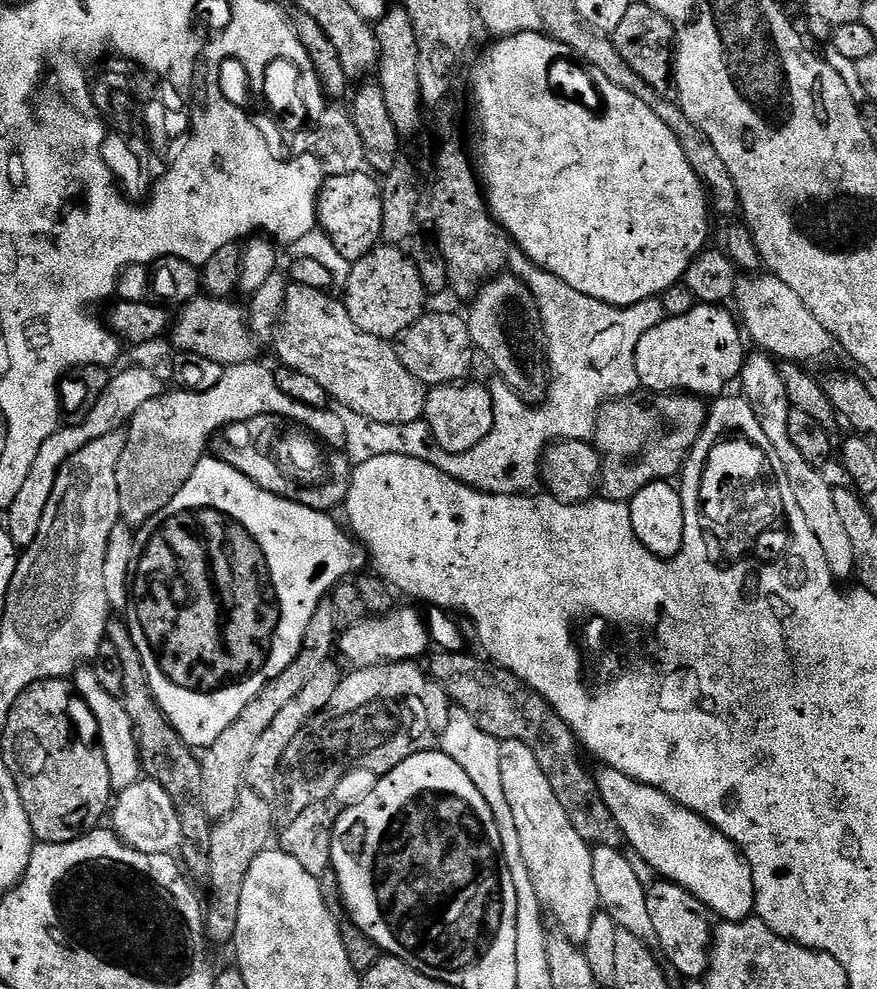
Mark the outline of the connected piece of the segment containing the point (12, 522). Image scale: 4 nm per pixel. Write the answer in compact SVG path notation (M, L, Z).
M128 368L117 376L115 373L108 381L107 390L98 398L98 402L94 402L85 420L69 423L69 428L57 428L54 434L50 434L50 438L46 438L46 442L42 442L38 458L34 458L34 466L30 466L30 475L26 477L26 483L6 510L6 527L17 549L29 548L34 542L38 526L42 526L42 514L46 514L46 502L50 502L50 494L54 494L58 470L62 470L66 461L78 450L82 450L82 446L94 442L94 438L121 431L136 413L138 406L142 406L142 402L150 402L150 398L163 396L165 391L166 385L148 368Z

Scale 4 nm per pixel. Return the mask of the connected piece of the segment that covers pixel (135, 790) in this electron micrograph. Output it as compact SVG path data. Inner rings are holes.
M141 778L134 786L123 789L115 797L114 807L110 812L111 820L111 827L116 835L131 848L144 854L172 854L184 842L180 808L176 801L158 782L147 778Z

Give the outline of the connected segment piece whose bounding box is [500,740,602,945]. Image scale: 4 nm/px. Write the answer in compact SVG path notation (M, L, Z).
M506 740L500 745L502 786L506 789L506 799L514 810L514 822L518 822L518 836L522 838L522 856L526 858L526 866L530 866L530 878L534 878L534 890L538 890L540 903L549 913L556 915L560 923L559 931L575 944L583 945L590 934L590 926L594 926L594 918L601 911L602 905L598 896L598 886L594 884L594 862L592 848L574 830L562 802L558 802L558 794L554 794L554 786L550 786L550 778L538 766L538 758L534 758L534 750L517 740Z

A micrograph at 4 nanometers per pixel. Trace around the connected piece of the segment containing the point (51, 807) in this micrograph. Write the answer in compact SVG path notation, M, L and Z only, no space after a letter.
M71 679L43 680L42 682L34 682L34 686L27 688L18 698L18 702L14 702L14 710L10 710L10 722L6 722L6 730L2 733L2 740L4 740L2 758L8 769L12 771L12 777L18 786L18 794L22 798L26 814L30 818L32 835L39 843L65 844L71 840L76 840L79 836L84 836L86 833L93 831L103 821L100 819L103 816L105 819L109 815L110 805L114 800L114 789L110 782L110 766L106 766L104 752L98 743L98 729L94 714L88 709L88 703L84 701L83 696L77 693L76 685Z

